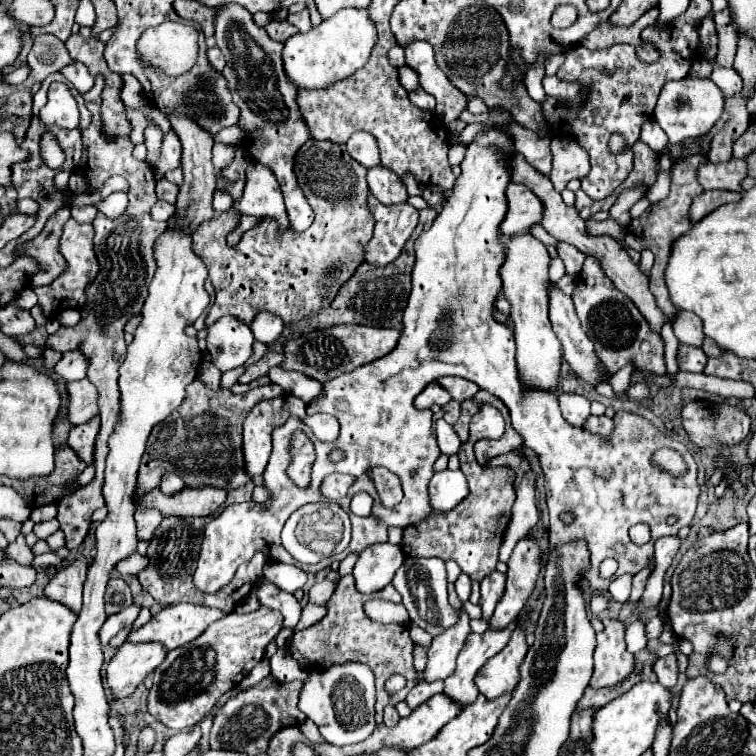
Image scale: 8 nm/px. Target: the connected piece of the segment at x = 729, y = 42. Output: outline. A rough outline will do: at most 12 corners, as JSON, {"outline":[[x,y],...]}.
{"outline":[[731,9],[715,13],[717,63],[731,67],[737,27]]}

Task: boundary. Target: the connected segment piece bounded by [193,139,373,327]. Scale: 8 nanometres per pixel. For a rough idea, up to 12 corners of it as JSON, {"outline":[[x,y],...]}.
{"outline":[[309,139],[303,233],[235,210],[193,233],[215,287],[206,327],[327,309],[373,235],[365,167]]}

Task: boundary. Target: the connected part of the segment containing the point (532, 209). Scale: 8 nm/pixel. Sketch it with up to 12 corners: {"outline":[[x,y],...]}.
{"outline":[[511,183],[499,231],[521,235],[541,221],[543,203],[527,185]]}

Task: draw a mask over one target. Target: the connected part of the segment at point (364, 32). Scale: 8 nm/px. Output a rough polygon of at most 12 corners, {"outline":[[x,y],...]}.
{"outline":[[341,9],[285,41],[285,73],[323,89],[367,63],[377,29]]}

